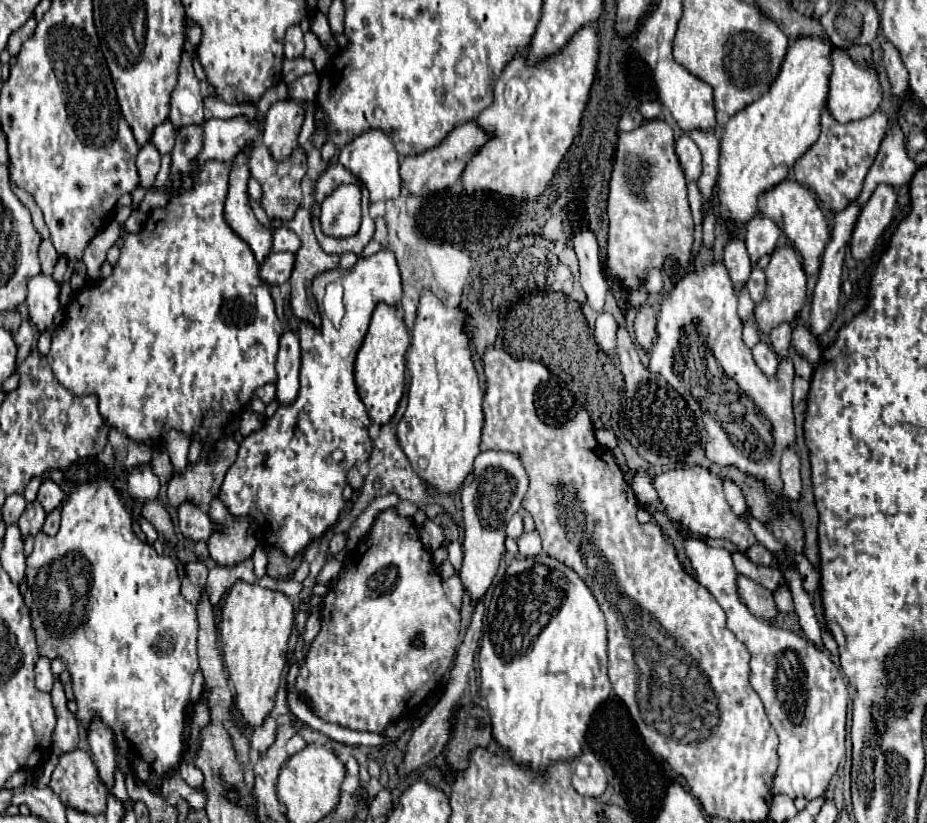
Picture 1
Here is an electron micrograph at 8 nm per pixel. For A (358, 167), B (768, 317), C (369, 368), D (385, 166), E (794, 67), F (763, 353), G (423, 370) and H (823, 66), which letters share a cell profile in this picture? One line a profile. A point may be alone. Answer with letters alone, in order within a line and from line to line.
A D
B
C
E H
F
G

